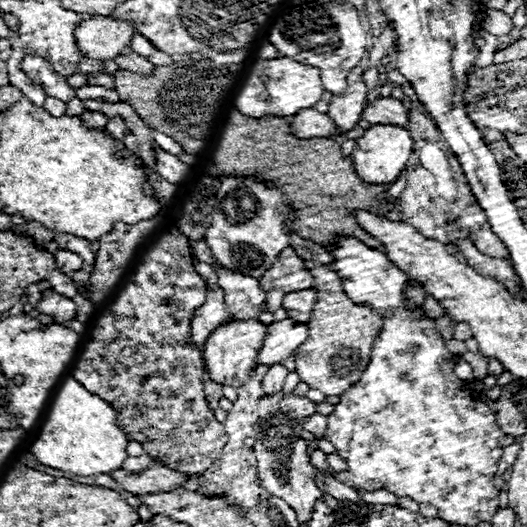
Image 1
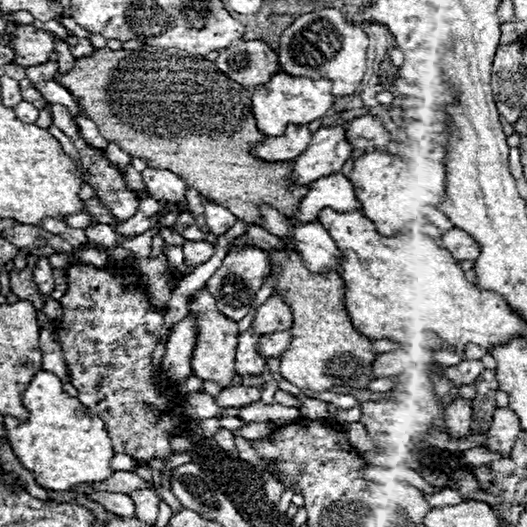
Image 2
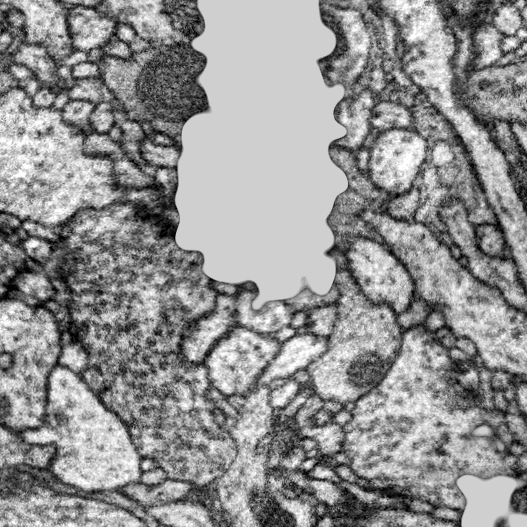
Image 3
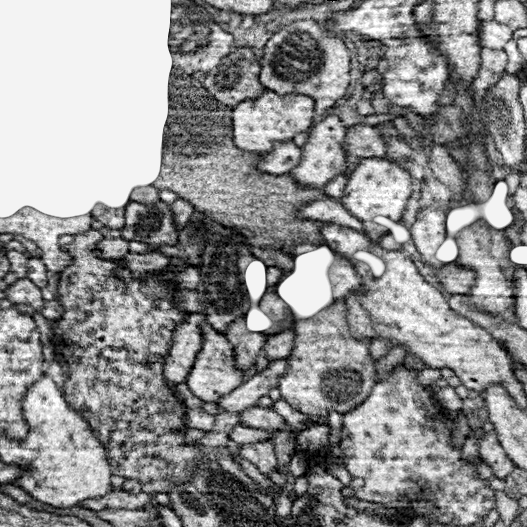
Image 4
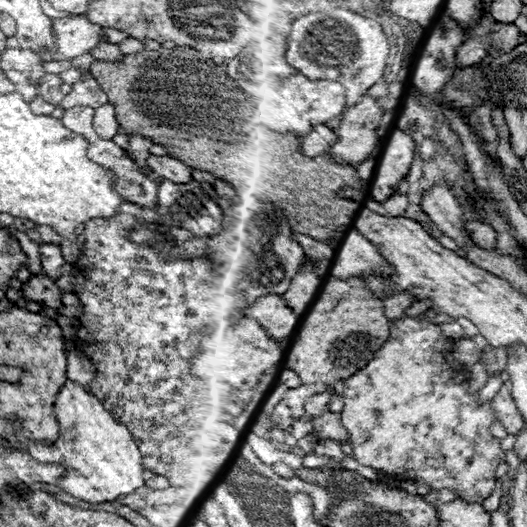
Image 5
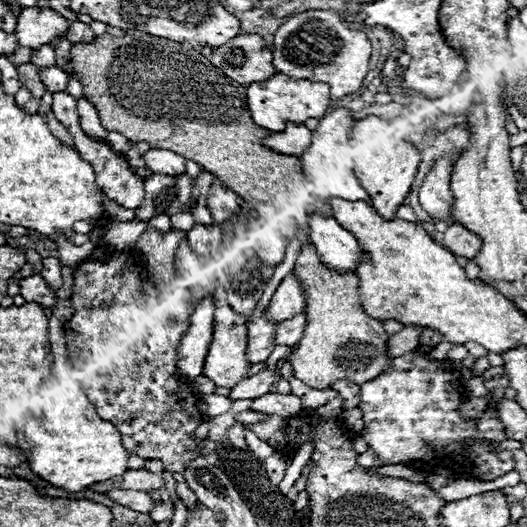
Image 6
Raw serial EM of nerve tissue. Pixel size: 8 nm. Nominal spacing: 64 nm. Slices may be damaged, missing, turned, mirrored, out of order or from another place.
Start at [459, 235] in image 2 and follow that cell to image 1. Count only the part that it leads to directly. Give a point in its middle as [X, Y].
[484, 240]

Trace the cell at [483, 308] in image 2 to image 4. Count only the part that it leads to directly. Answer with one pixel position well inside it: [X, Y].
[395, 302]

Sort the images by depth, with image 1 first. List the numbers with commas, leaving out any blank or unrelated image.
1, 3, 5, 4, 6, 2

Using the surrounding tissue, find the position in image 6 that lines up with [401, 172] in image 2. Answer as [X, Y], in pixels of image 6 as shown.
[401, 159]

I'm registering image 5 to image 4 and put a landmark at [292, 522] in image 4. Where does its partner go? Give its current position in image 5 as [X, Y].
[294, 487]

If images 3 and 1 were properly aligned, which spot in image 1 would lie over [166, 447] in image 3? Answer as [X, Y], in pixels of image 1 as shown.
[151, 434]

